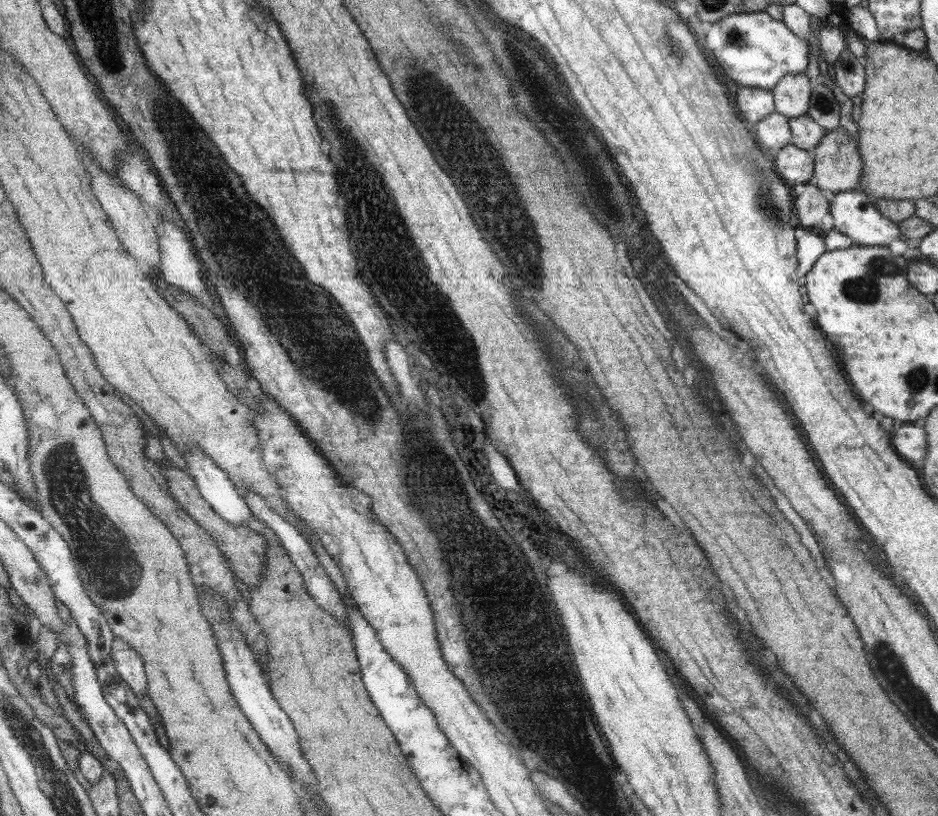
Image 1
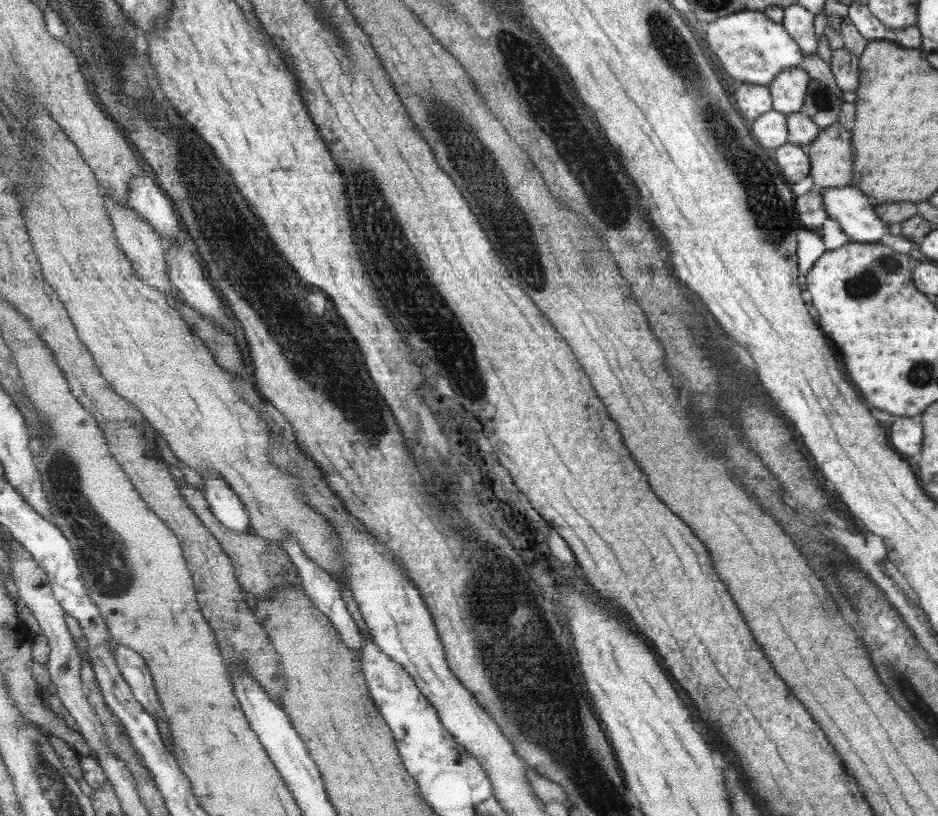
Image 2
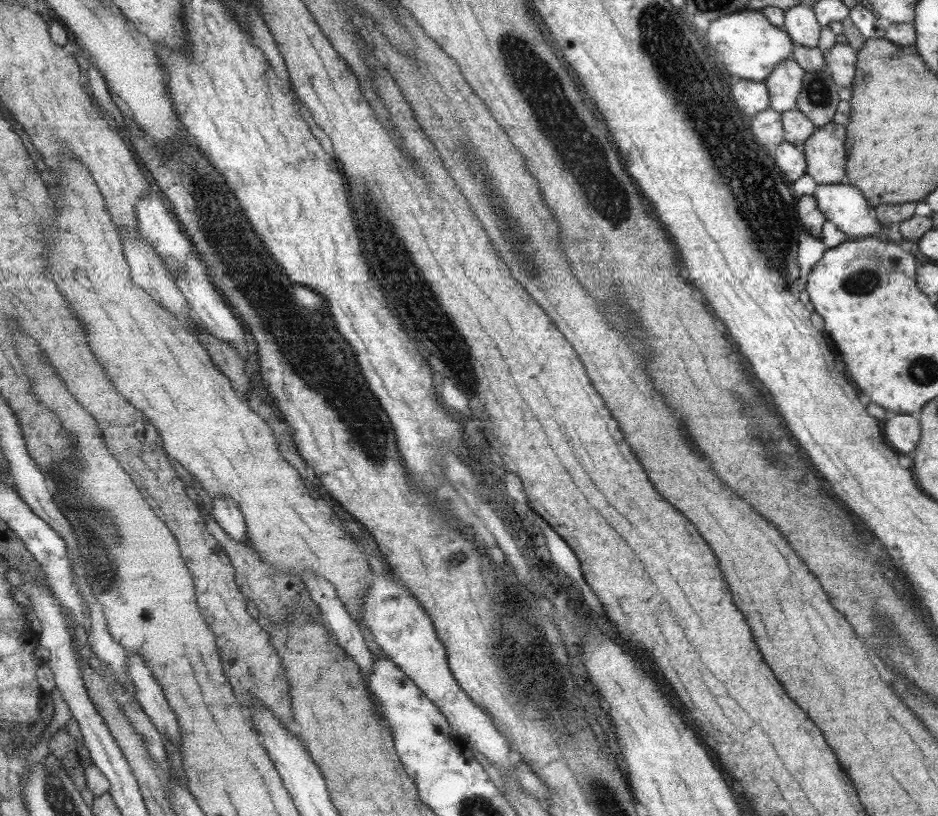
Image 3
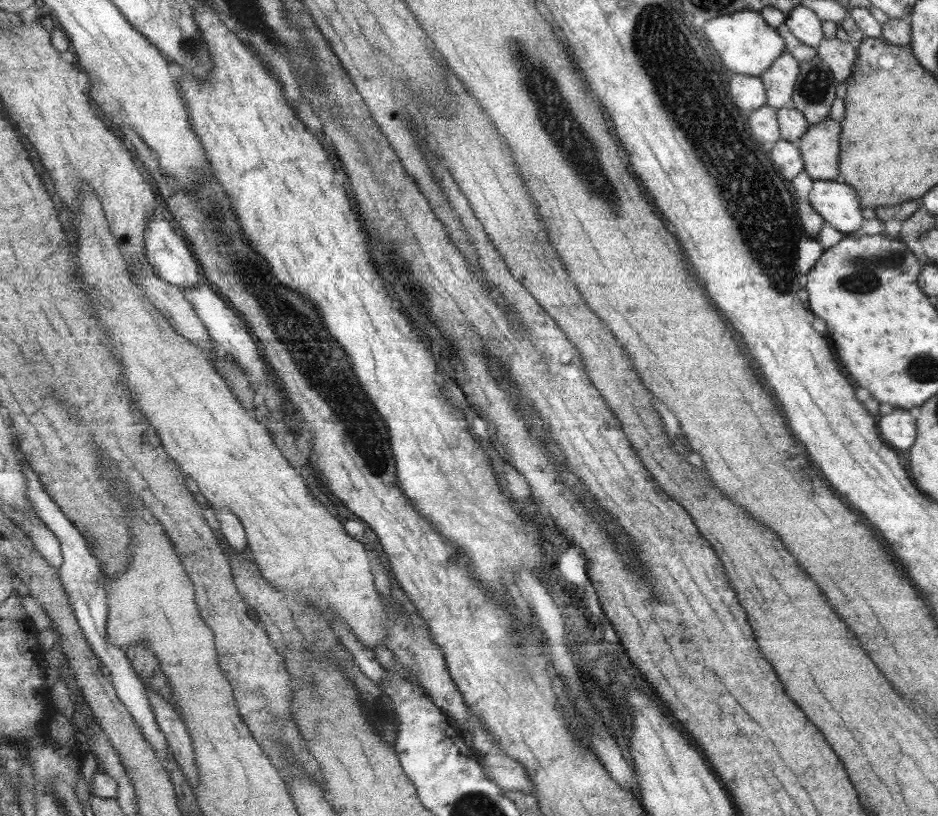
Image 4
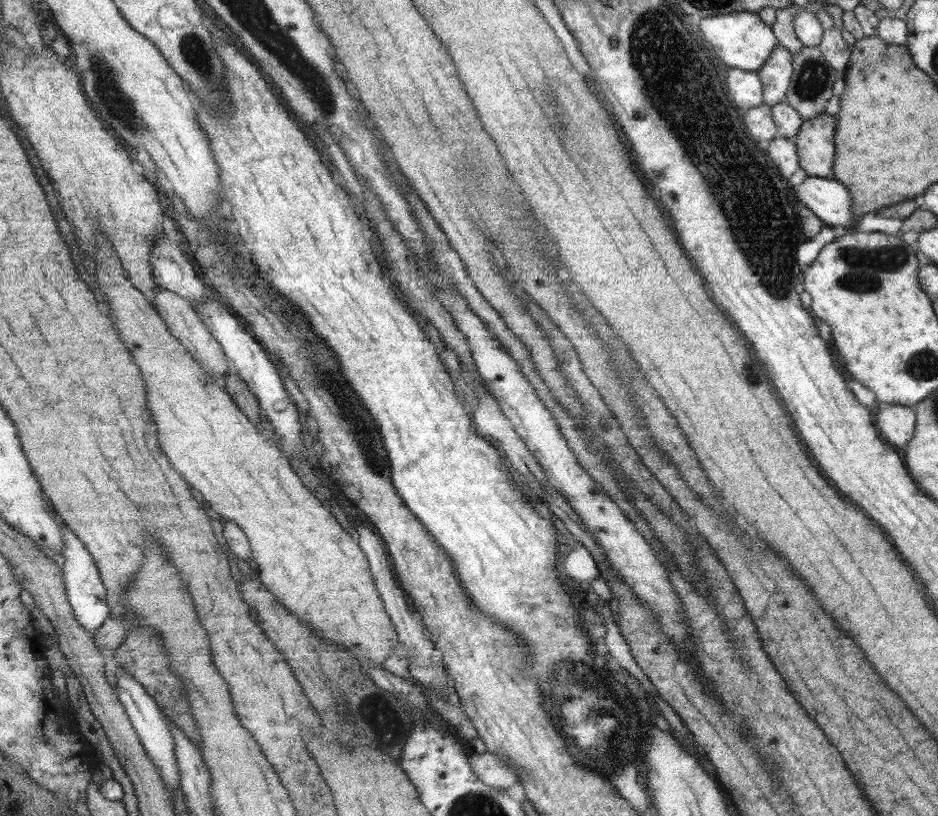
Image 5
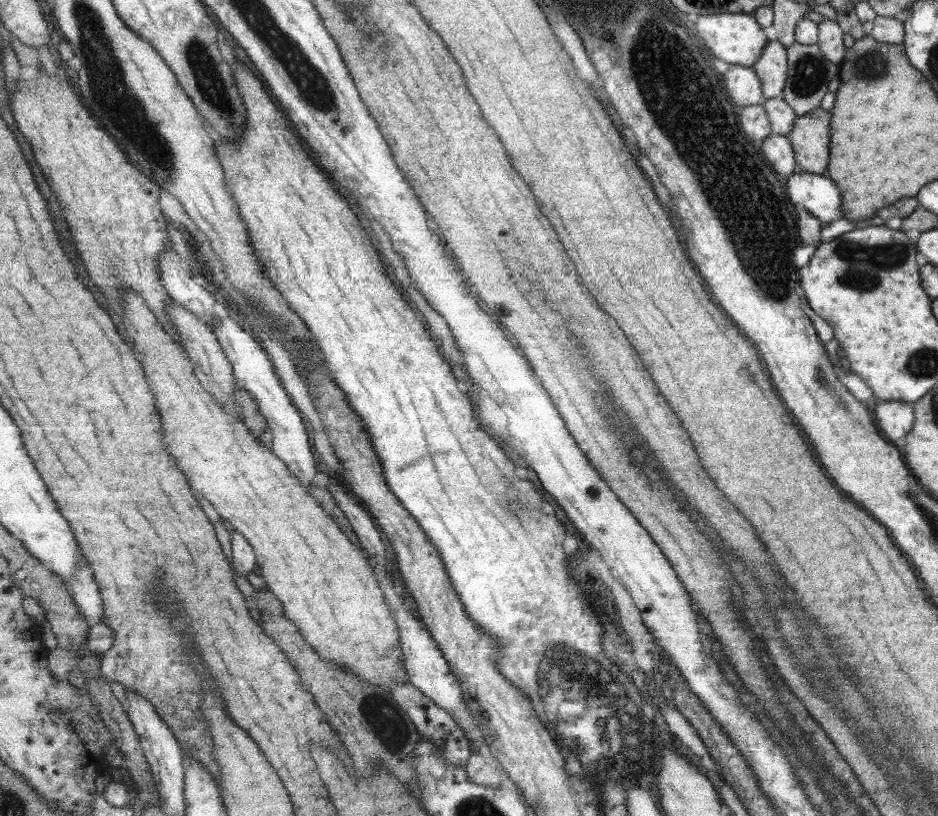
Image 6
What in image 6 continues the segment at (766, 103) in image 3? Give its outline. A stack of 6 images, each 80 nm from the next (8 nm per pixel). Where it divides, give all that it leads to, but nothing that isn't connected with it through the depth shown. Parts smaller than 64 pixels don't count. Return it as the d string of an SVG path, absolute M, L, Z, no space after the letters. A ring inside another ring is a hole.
M729 65L722 76L727 96L735 100L735 106L753 106L763 102L762 84L752 67Z

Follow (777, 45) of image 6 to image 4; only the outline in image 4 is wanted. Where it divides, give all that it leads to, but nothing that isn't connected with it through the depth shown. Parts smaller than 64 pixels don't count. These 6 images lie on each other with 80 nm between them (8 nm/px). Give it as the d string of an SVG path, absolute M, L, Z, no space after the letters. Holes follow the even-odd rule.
M786 50L759 77L765 86L766 106L779 110L791 104L799 76L798 62Z

